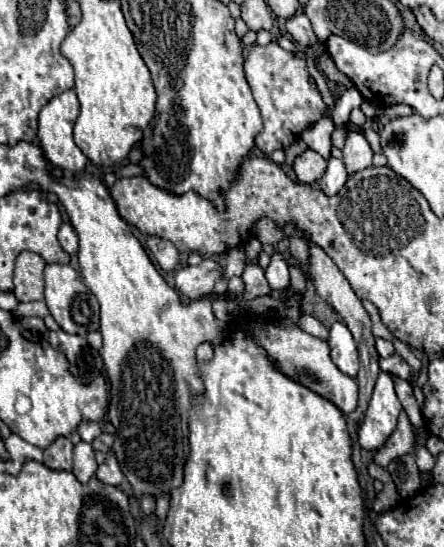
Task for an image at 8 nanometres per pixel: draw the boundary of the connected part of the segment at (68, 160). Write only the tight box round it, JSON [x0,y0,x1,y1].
[38,89,86,173]

